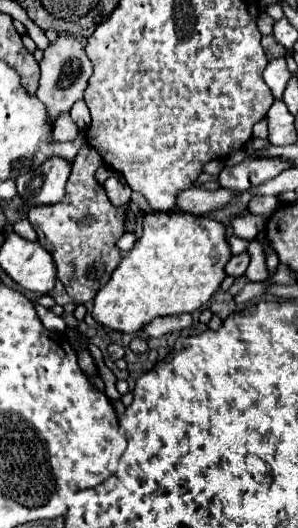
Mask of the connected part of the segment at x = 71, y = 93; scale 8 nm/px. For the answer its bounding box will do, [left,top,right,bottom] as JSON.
[35,33,93,121]

